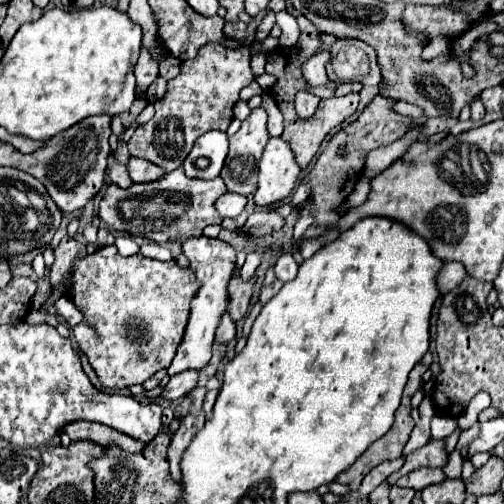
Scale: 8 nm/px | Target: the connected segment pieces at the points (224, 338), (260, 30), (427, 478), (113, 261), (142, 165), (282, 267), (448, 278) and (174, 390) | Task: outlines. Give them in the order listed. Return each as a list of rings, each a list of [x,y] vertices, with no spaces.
[[[224,313],[224,317],[220,319],[220,325],[218,325],[218,329],[216,329],[216,341],[220,341],[220,343],[230,343],[234,337],[236,337],[236,325],[234,325],[234,321],[230,319],[230,315]]]
[[[268,11],[268,13],[265,15],[262,22],[257,28],[255,39],[257,41],[262,41],[263,39],[265,39],[269,35],[271,29],[275,24],[276,24],[275,13],[272,11]]]
[[[422,467],[422,469],[416,469],[404,477],[398,479],[396,485],[400,487],[408,487],[408,489],[414,489],[414,491],[422,491],[424,487],[428,485],[438,485],[446,479],[444,471],[442,469],[428,469],[428,467]]]
[[[116,245],[76,259],[68,295],[84,319],[72,333],[100,383],[124,389],[132,383],[144,383],[160,369],[168,369],[182,343],[190,317],[190,301],[198,289],[200,281],[192,269],[182,269],[176,261],[148,259],[140,253],[122,257]]]
[[[130,159],[128,163],[128,173],[134,183],[148,183],[164,177],[164,169],[156,167],[154,163],[148,163],[146,159]]]
[[[282,253],[280,259],[276,261],[274,271],[276,271],[276,277],[278,277],[278,279],[282,279],[282,281],[292,281],[292,279],[296,277],[296,273],[298,273],[298,263],[294,261],[292,253]]]
[[[444,263],[442,269],[436,275],[436,287],[440,291],[440,295],[448,293],[452,287],[456,287],[456,283],[462,281],[464,277],[464,269],[460,267],[460,263]]]
[[[184,371],[180,375],[170,377],[170,381],[162,387],[162,397],[168,401],[176,401],[188,395],[198,383],[198,371]]]

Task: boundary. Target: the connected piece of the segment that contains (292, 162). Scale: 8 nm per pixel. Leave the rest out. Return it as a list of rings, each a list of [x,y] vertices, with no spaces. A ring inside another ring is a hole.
[[[272,137],[260,159],[254,203],[258,207],[268,207],[276,201],[284,201],[296,187],[298,173],[300,167],[288,149],[288,143],[280,137]]]

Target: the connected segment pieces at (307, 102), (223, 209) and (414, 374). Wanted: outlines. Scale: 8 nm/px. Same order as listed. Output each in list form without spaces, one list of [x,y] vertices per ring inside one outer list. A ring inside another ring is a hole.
[[[298,91],[294,97],[294,107],[300,119],[310,119],[316,113],[316,97],[306,91]]]
[[[226,192],[218,201],[216,201],[216,209],[223,218],[235,218],[244,211],[246,207],[246,197],[233,192]]]
[[[418,363],[412,371],[410,371],[410,379],[404,387],[402,393],[402,403],[396,411],[396,421],[392,425],[392,431],[388,431],[388,435],[384,435],[384,439],[378,439],[372,447],[368,447],[368,451],[348,469],[344,471],[344,475],[338,475],[338,483],[342,485],[350,485],[352,491],[356,491],[362,483],[362,479],[382,461],[386,459],[398,459],[402,457],[402,449],[412,433],[414,421],[410,417],[410,397],[416,393],[416,389],[422,385],[422,373],[428,367]]]

